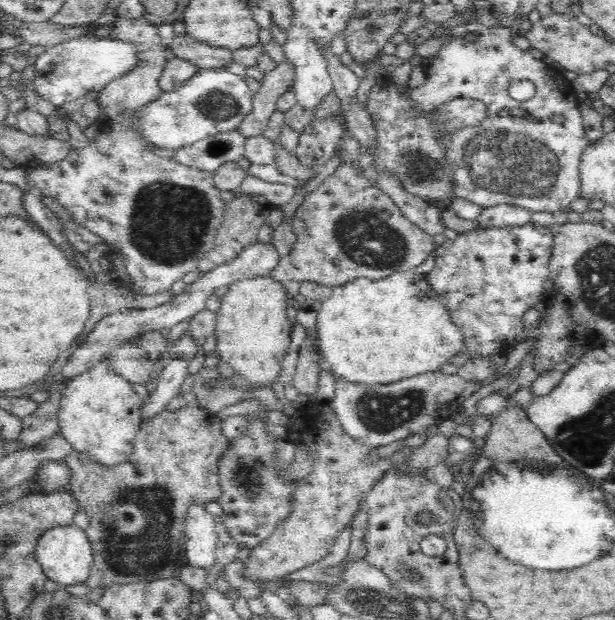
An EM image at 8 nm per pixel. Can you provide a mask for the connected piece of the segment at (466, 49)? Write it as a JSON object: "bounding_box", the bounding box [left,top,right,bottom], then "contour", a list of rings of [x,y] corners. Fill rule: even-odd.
{"bounding_box":[408,21,591,211],"contour":[[[471,21],[450,28],[446,33],[450,41],[433,55],[425,69],[427,81],[419,88],[410,89],[408,95],[414,100],[414,109],[422,113],[438,113],[438,106],[456,98],[472,98],[482,101],[487,107],[486,119],[472,128],[463,128],[450,133],[440,129],[440,145],[444,150],[444,162],[454,170],[452,191],[454,197],[462,198],[484,208],[511,204],[535,211],[567,211],[572,201],[580,197],[582,189],[579,164],[582,153],[591,145],[587,139],[584,120],[579,109],[576,91],[566,80],[560,69],[536,60],[528,50],[518,48],[512,42],[514,33],[507,27],[486,27]],[[477,31],[479,36],[465,41],[464,36]],[[528,79],[535,84],[534,96],[526,101],[514,100],[508,94],[512,80]],[[519,110],[528,115],[514,113]]]}

